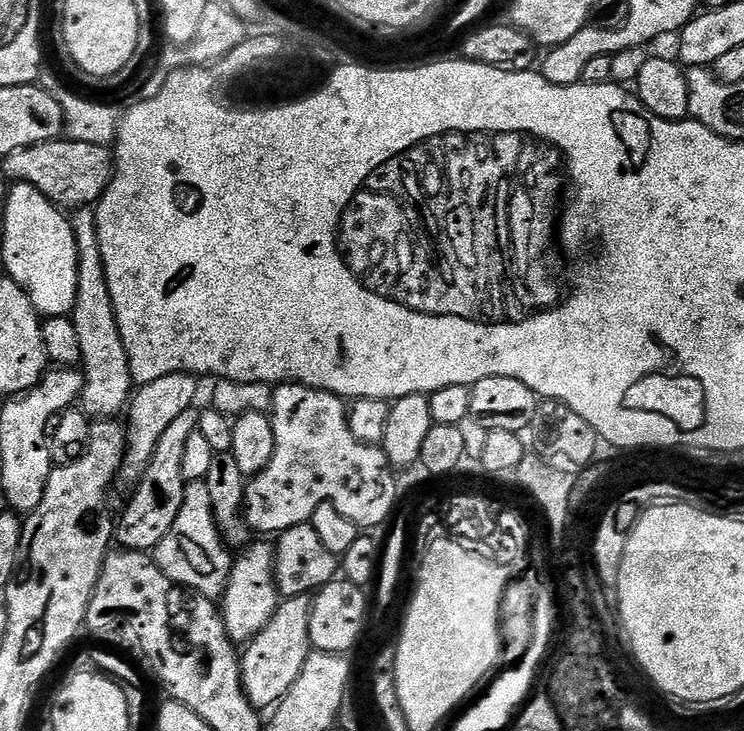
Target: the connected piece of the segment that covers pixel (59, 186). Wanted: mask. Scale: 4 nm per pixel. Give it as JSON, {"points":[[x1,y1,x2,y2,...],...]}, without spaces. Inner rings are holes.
{"points":[[61,138,48,140,45,144,35,144,22,150,14,150,14,154,10,154,3,160,2,168,5,172,3,172,3,175,9,181,18,184,29,184,38,190,42,190,42,194,46,194,46,198,50,198,50,202,54,202,57,208,61,210,79,210,95,205,110,186,114,171,114,152,111,147,103,144,91,144,90,142,78,142,77,140]]}

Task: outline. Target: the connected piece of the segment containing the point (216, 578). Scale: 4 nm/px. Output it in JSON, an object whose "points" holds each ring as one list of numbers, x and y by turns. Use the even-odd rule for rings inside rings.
{"points":[[207,480,187,481,182,494,182,510,178,510,178,518,174,518,170,534,166,534,166,538,162,538,162,542,154,550,154,563,166,578,172,580,173,585,216,602,227,590,232,573,234,556,228,551,229,545,214,518,214,502,210,500]]}

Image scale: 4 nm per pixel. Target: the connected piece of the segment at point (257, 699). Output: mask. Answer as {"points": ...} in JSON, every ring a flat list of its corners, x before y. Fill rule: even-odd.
{"points":[[289,596,281,599,270,622,252,640,247,641,240,658,240,673,246,698,257,710,271,709,283,700,284,695,298,682,298,674,306,666,306,658,313,652,310,638,310,614,313,597]]}

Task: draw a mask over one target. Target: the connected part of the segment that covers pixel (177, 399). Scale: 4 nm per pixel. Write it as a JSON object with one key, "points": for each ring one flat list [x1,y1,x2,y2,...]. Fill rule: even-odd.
{"points":[[186,373,166,374,166,378,158,378,154,382,143,385,133,395,126,417,126,445,124,461,118,469,119,479,125,480,129,486,135,485,146,470,150,458,154,458,154,450,158,446,158,438,170,427,170,422,182,414,182,410,193,407,196,401,197,377]]}

